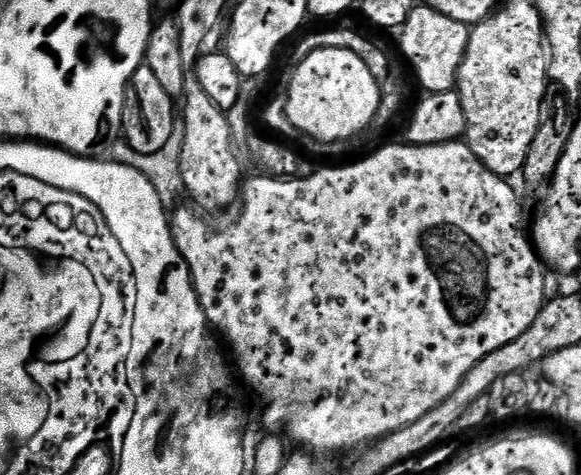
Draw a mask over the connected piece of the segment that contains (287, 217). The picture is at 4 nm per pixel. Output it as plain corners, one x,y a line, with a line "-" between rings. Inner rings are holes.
466,141
432,146
402,145
383,146
376,154
348,166
316,169
308,178
248,177
241,187
243,207
239,215
235,222
220,230
210,230
207,218
194,209
179,208
169,218
171,238
187,261
207,321
216,331
223,330
244,380
263,401
263,422
271,429
268,431
282,432
299,445
296,447
316,455
358,451
386,434
421,420
421,416
429,416
437,404
445,404
445,400
457,392
457,384
461,384
461,380
465,380
465,376
469,376
472,368
481,364
489,352
513,344
513,340
517,340
517,336
537,320
537,312
541,312
548,293
547,278
543,275
545,266
525,229
525,222
523,226
523,206
519,203
518,192
511,187
512,183
489,172
489,168
473,156

